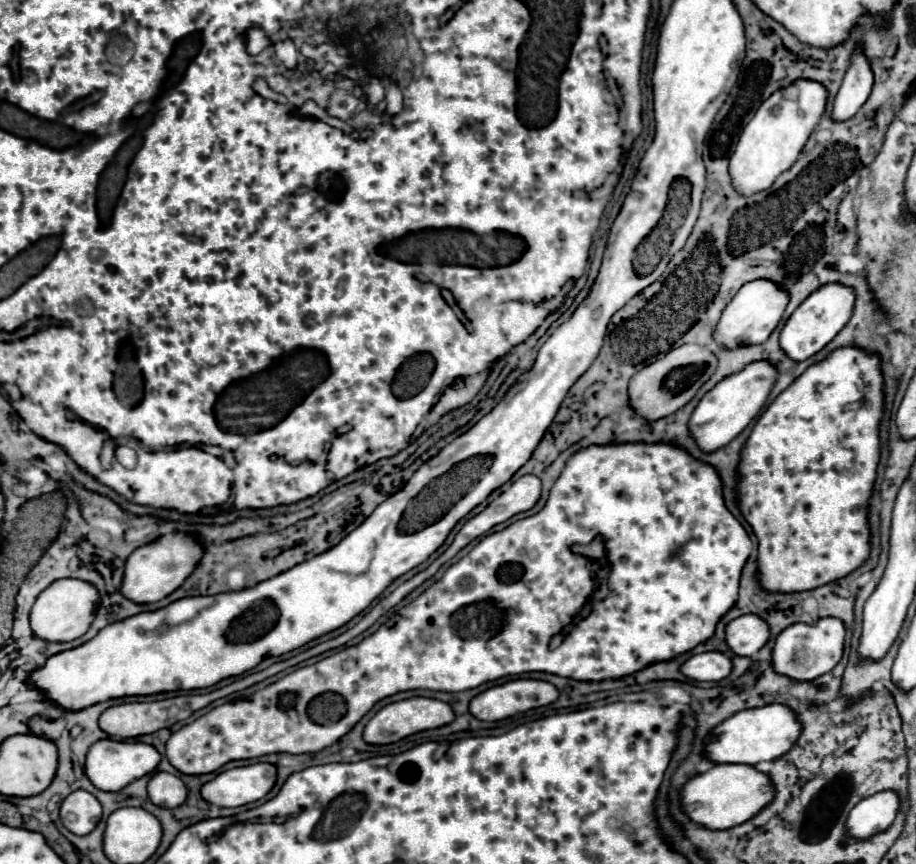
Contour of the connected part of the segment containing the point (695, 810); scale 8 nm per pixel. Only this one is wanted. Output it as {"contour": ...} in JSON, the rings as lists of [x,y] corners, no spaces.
{"contour":[[[714,765],[710,771],[690,777],[680,791],[680,803],[686,817],[714,831],[730,829],[752,819],[772,799],[774,785],[770,783],[768,775],[756,771],[750,765]]]}

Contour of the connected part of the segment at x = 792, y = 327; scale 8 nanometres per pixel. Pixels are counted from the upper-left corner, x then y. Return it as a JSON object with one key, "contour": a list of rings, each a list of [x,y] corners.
{"contour":[[[828,283],[828,285],[820,287],[790,315],[784,329],[780,331],[782,351],[796,363],[806,361],[808,357],[816,355],[848,323],[848,319],[852,315],[852,307],[854,307],[854,289],[838,285],[838,283]]]}

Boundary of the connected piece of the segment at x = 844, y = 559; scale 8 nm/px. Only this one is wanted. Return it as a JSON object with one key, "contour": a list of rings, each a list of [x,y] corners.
{"contour":[[[842,347],[832,351],[822,363],[812,365],[806,369],[786,391],[782,391],[768,409],[756,421],[746,445],[740,453],[740,463],[736,469],[738,475],[738,507],[748,525],[752,527],[758,539],[758,583],[766,587],[770,593],[796,593],[796,591],[810,591],[822,587],[830,581],[842,579],[854,569],[858,569],[870,553],[870,531],[868,531],[868,499],[876,479],[876,467],[880,459],[880,439],[878,439],[878,425],[882,419],[882,371],[880,361],[876,355],[868,355],[856,347]]]}

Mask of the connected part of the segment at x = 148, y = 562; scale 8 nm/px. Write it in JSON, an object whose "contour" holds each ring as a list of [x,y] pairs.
{"contour":[[[168,533],[160,537],[154,543],[148,543],[140,549],[136,549],[128,559],[126,559],[126,571],[122,579],[122,595],[134,603],[156,603],[170,595],[174,589],[178,589],[184,579],[194,571],[202,557],[202,547],[192,535],[184,533]]]}

